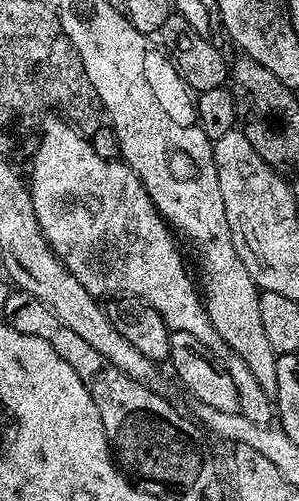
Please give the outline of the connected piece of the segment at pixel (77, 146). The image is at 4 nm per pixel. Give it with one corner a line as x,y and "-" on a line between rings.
55,119
57,120
49,120
46,124
44,121
40,129
37,149
33,152
33,173
27,176
35,218
47,242
53,247
54,254
64,260
71,274
93,296
113,298
120,294
125,298
142,300
160,314
165,325
172,331
195,334
195,338
199,338
199,342
203,342
203,346
207,346
207,350
211,350
213,357
225,367
227,374
231,374
231,382
235,382
235,390
239,390
239,412
243,418
250,422
273,424
275,405
271,397
263,394
263,386
259,386
255,374
247,370
247,362
232,352
227,342
219,336
219,330
215,330
195,287
194,277
193,280
189,277
189,272
181,261
181,252
176,244
178,241
171,235
169,225
161,219
161,213
151,202
140,178
121,160
99,158
92,143
78,129
64,119

